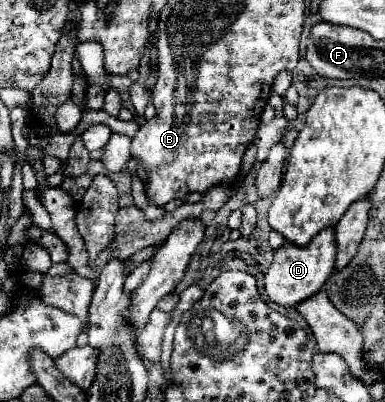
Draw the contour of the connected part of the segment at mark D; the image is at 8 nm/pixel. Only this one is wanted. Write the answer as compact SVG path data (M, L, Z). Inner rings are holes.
M332 228L318 232L304 248L284 242L284 246L274 252L274 260L264 274L264 290L268 298L284 308L290 308L314 296L318 290L322 290L324 282L334 272L334 258L336 258L336 240Z

